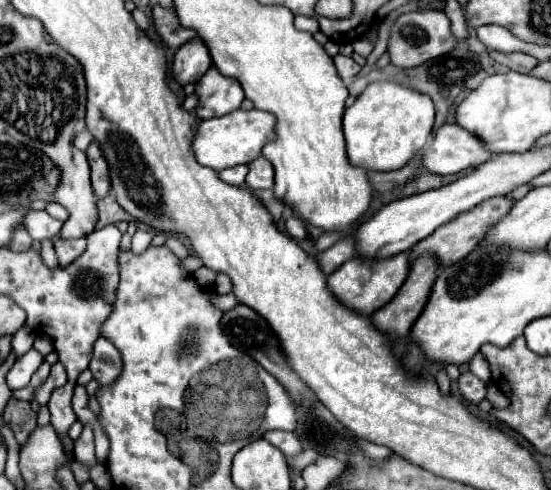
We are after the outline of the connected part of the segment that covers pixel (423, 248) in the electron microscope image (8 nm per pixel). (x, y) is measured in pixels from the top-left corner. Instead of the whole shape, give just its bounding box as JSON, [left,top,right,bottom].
[409,197,515,265]

